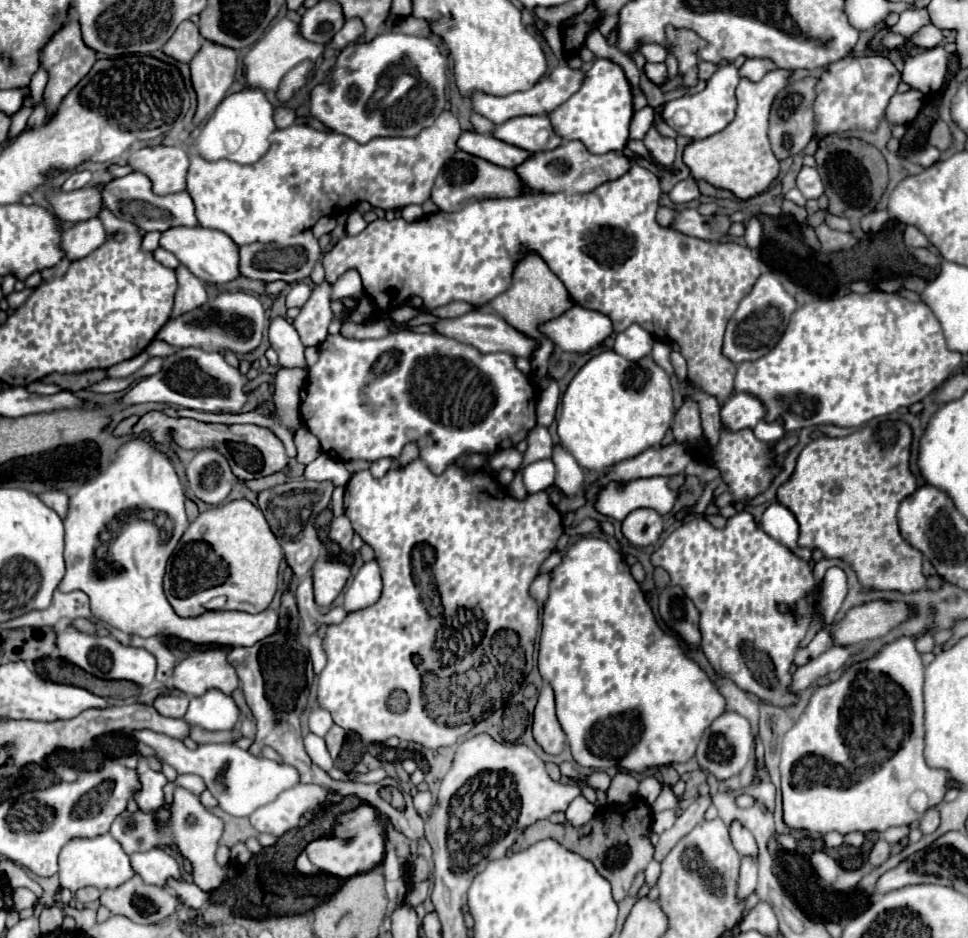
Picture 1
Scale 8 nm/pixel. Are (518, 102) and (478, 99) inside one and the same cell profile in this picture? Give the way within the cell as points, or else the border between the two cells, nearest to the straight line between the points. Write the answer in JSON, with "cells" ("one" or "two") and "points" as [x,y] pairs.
{"cells":"one","points":[[510,101]]}

